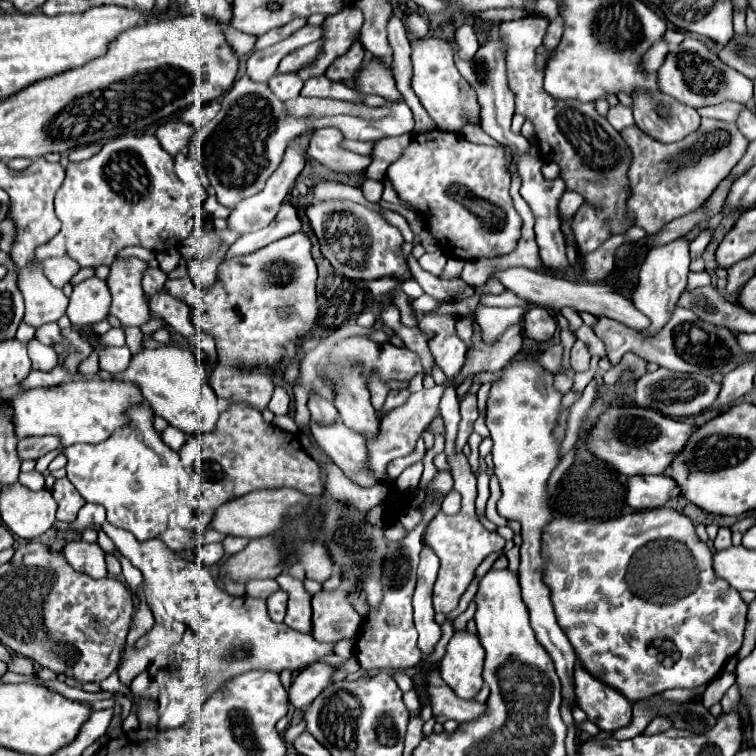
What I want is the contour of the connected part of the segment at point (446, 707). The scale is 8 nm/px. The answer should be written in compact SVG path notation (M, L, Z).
M430 671L426 675L428 683L428 695L434 709L434 719L438 723L444 723L448 719L454 719L458 723L468 723L472 719L478 719L486 713L486 703L478 701L464 701L452 693L452 689L440 679L438 671Z

